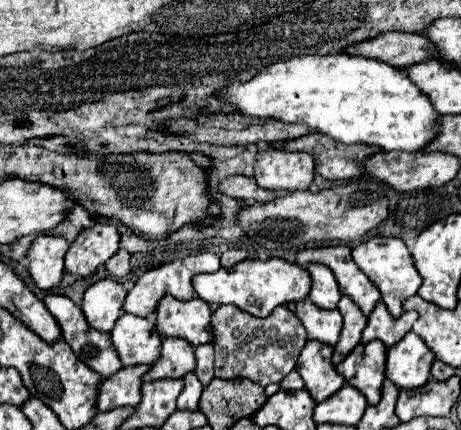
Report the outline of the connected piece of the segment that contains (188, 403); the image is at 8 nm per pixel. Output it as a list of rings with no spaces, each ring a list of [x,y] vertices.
[[[193,373],[185,375],[183,381],[185,381],[185,389],[179,395],[179,399],[177,399],[177,409],[181,409],[181,411],[197,411],[203,385],[201,385],[201,381]]]

